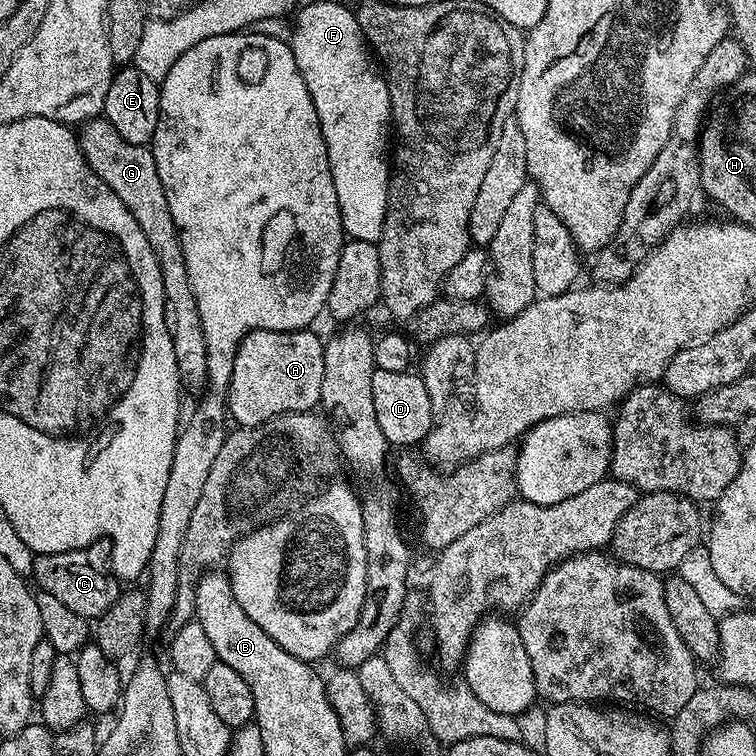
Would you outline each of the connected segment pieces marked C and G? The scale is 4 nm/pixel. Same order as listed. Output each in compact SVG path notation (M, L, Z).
M95 540L84 548L75 548L54 554L40 554L33 559L31 579L41 592L51 594L74 614L85 618L98 618L110 610L110 606L122 591L121 581L112 571L112 541Z
M103 118L85 120L80 124L78 139L90 170L94 170L94 174L98 174L98 178L102 178L102 182L106 182L106 186L122 198L122 206L134 214L134 222L142 226L142 234L146 234L146 242L150 242L150 250L154 250L154 258L162 274L166 330L170 334L170 342L174 342L174 362L178 362L180 387L187 395L189 392L193 398L199 397L208 386L206 336L202 334L198 302L190 286L186 258L182 254L170 206L166 206L166 190L162 190L162 178L158 178L158 166L152 157L151 147L126 142L126 138L122 138L122 134L118 134L118 130L114 130L114 126Z

